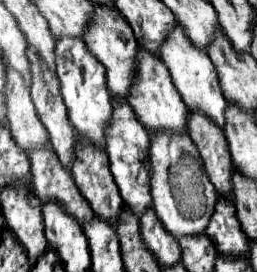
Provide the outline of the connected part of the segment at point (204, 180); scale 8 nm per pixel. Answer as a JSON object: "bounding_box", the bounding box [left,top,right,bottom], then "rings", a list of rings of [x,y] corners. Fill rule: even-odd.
{"bounding_box":[149,132,217,236],"rings":[[[187,132],[177,134],[177,138],[169,138],[169,134],[157,134],[157,138],[149,136],[149,164],[151,164],[149,184],[151,184],[153,208],[163,226],[173,236],[201,234],[211,220],[217,192],[209,176],[205,174],[205,166],[189,134]]]}

